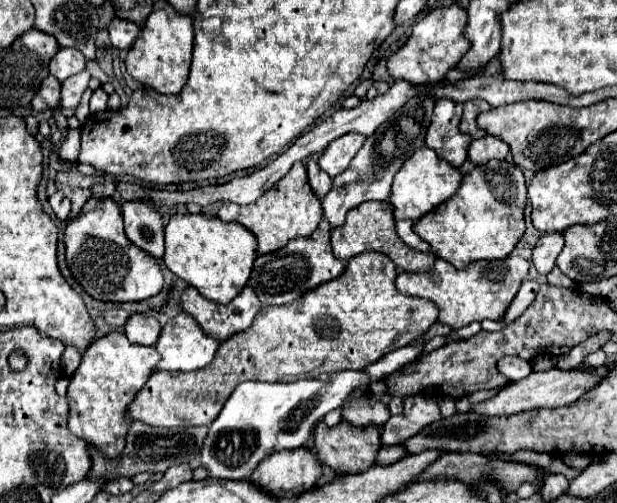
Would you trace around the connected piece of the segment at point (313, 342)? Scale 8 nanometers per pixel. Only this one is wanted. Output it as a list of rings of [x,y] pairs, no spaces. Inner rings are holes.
[[[367,251],[349,259],[345,271],[335,281],[317,285],[317,289],[303,293],[297,301],[289,305],[263,307],[245,333],[235,333],[229,341],[223,341],[219,345],[213,361],[205,369],[189,373],[153,371],[153,375],[137,393],[133,403],[129,403],[129,417],[133,421],[149,423],[153,427],[211,425],[223,409],[225,401],[229,399],[229,393],[233,393],[233,389],[243,381],[291,383],[307,375],[339,373],[345,369],[361,371],[367,365],[379,361],[389,351],[417,341],[437,321],[437,307],[433,305],[433,301],[399,293],[395,287],[395,269],[395,263],[377,251]]]

